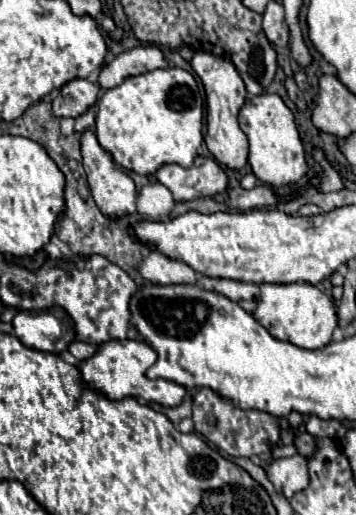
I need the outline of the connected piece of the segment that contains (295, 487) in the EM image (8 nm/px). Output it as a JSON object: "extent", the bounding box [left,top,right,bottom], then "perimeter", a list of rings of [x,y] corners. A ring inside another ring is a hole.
{"extent":[266,455,308,499],"perimeter":[[[302,455],[276,459],[266,473],[274,487],[288,499],[300,489],[308,487],[308,459]]]}

